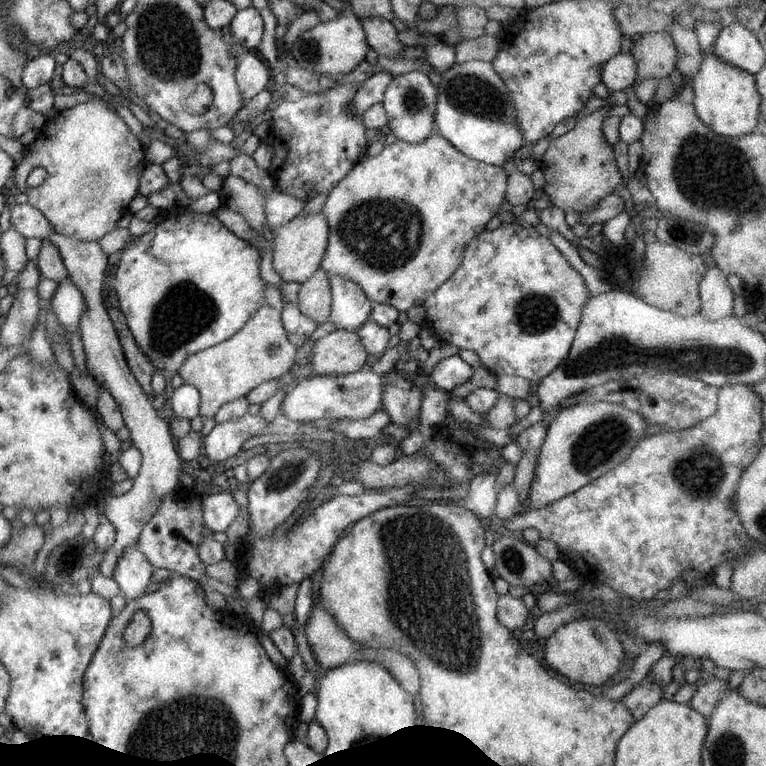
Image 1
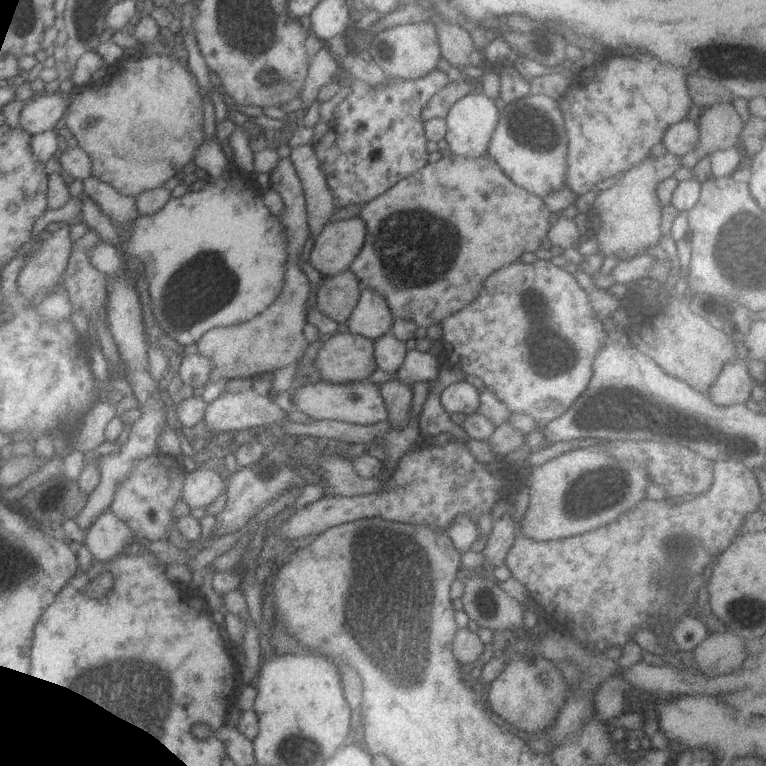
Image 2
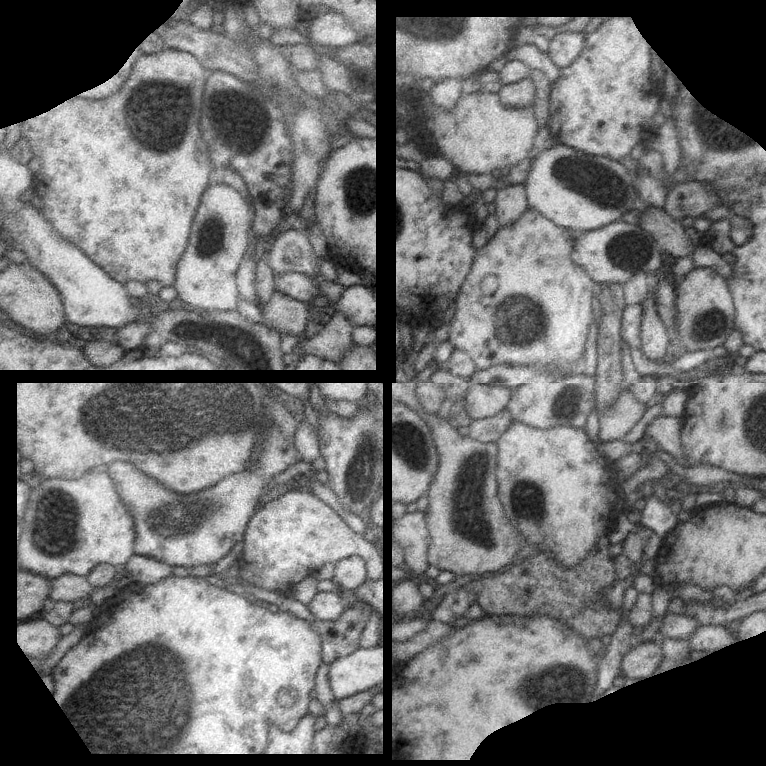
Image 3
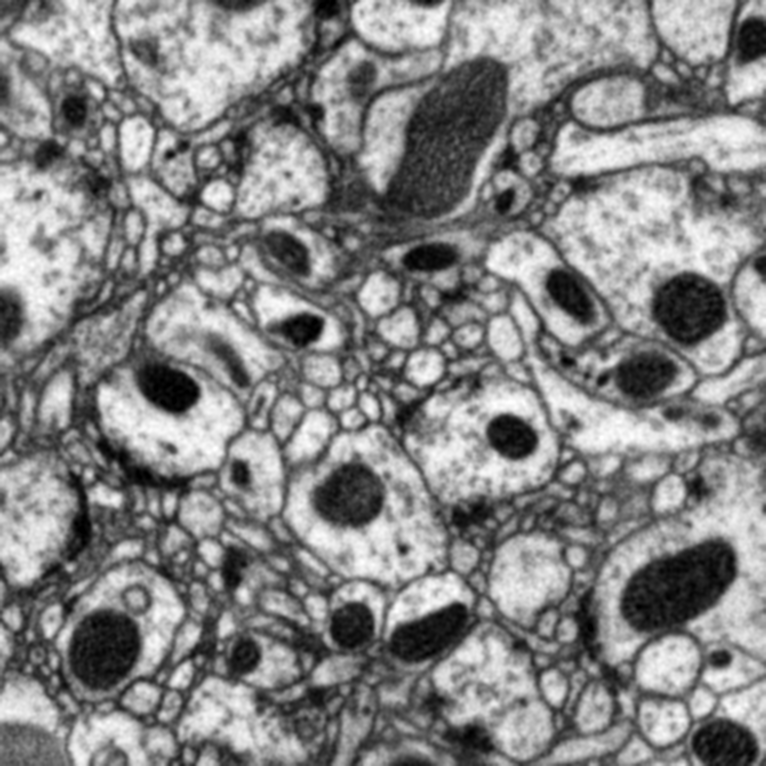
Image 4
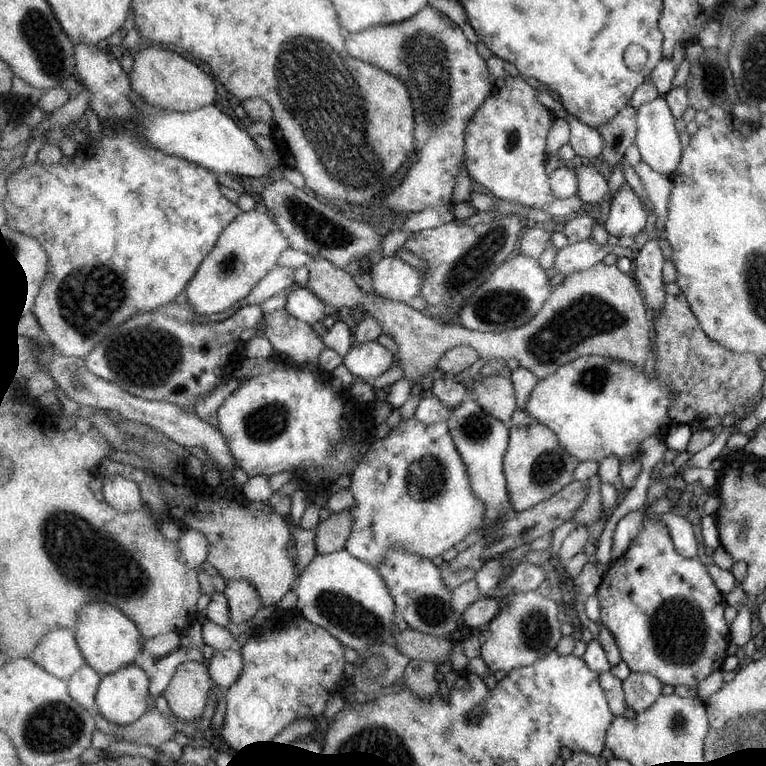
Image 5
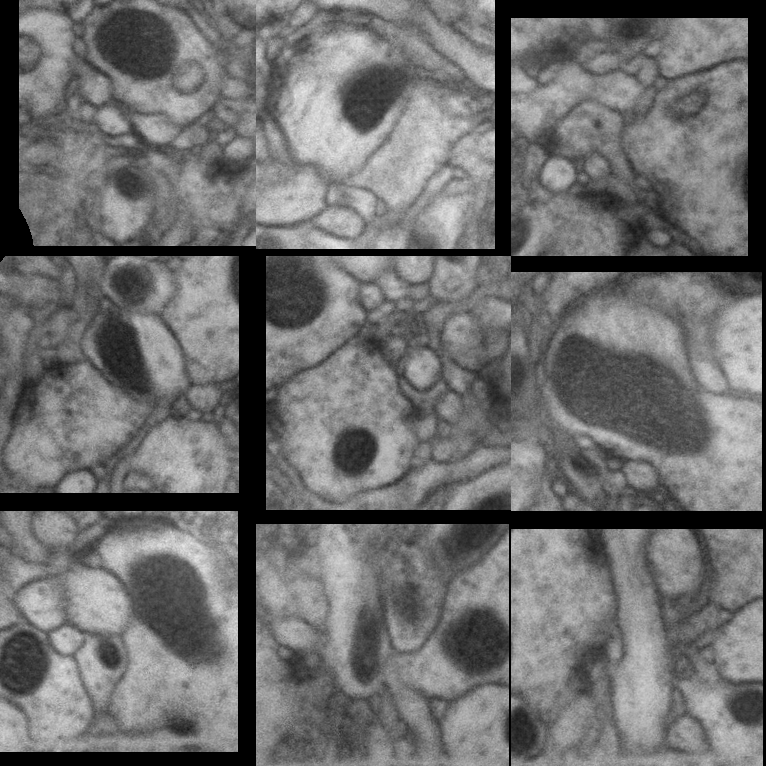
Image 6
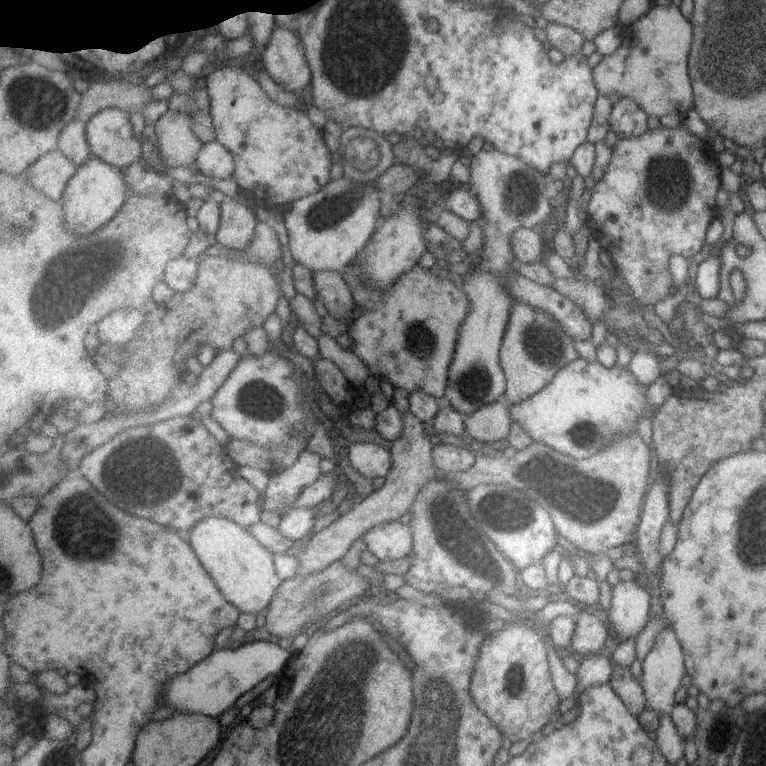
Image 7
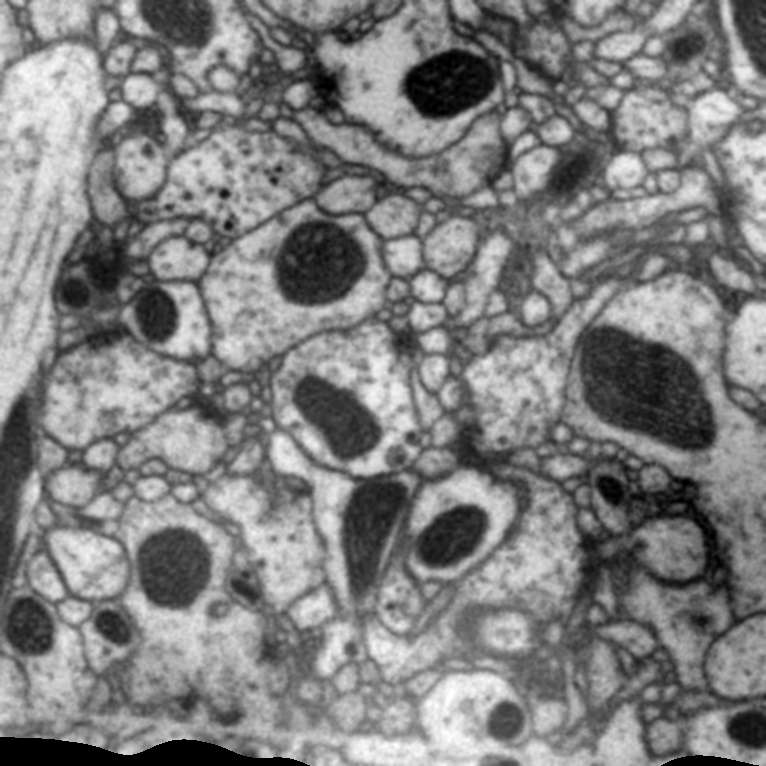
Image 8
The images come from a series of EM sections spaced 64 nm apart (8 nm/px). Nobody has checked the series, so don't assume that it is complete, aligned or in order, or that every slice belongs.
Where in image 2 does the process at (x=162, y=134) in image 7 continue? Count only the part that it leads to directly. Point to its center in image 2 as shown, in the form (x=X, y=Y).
(x=719, y=125)

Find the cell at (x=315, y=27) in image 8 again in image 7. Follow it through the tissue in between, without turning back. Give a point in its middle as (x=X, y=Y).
(x=764, y=270)

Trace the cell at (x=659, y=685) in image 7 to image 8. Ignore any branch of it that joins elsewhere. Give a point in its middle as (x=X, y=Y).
(x=710, y=114)

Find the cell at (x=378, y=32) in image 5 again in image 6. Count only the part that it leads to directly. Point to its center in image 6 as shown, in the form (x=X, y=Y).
(x=689, y=296)

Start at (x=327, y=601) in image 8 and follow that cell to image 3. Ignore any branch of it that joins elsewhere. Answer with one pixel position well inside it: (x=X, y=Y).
(x=330, y=28)

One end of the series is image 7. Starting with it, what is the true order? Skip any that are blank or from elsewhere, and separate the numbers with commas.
7, 5, 3, 4, 6, 1, 2, 8

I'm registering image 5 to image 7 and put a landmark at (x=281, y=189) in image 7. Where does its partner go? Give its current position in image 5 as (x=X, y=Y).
(x=291, y=633)

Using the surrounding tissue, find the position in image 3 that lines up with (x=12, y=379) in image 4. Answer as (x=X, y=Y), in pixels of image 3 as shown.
(x=609, y=647)

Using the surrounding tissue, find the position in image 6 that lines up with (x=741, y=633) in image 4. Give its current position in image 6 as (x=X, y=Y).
(x=136, y=677)

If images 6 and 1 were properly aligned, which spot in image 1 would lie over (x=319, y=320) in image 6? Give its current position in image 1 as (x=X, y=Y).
(x=414, y=264)

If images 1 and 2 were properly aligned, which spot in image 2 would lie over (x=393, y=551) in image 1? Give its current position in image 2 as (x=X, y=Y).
(x=364, y=560)

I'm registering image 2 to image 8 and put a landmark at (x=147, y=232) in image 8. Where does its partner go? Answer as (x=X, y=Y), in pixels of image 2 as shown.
(x=457, y=82)

